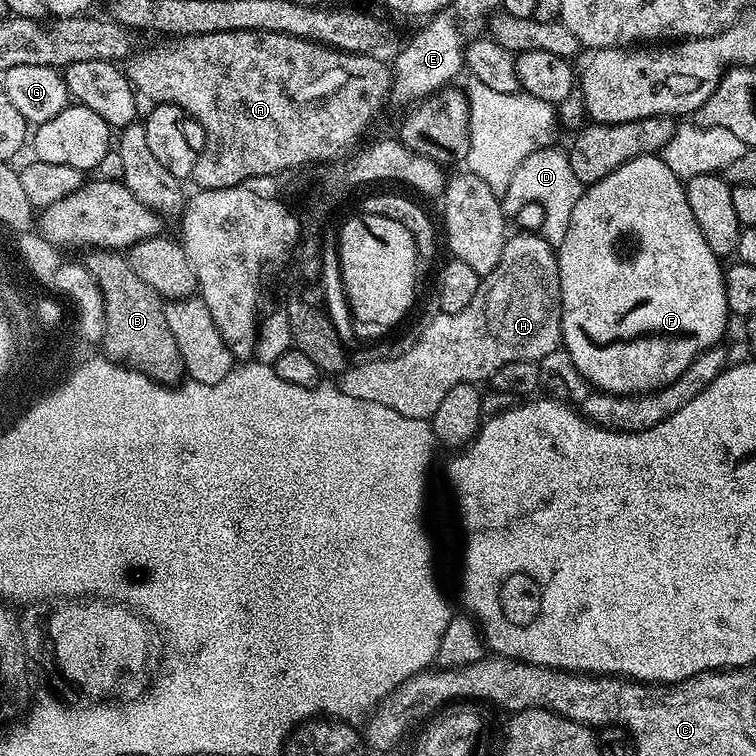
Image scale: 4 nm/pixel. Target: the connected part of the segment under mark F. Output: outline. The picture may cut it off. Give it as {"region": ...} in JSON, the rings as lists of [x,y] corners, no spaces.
{"region":[[[656,154],[650,156],[639,156],[630,162],[626,162],[622,166],[618,166],[618,170],[614,170],[610,174],[606,174],[606,178],[602,178],[597,184],[589,184],[585,187],[584,192],[578,198],[578,206],[574,206],[574,214],[570,214],[570,226],[566,230],[566,238],[558,245],[558,259],[560,261],[560,289],[562,290],[562,330],[564,331],[564,339],[562,341],[563,351],[570,354],[570,358],[578,366],[578,370],[588,381],[593,389],[599,390],[601,393],[612,393],[620,396],[643,396],[644,393],[654,393],[660,388],[666,388],[683,375],[688,366],[695,362],[695,359],[703,352],[710,348],[715,348],[721,343],[720,339],[724,336],[724,331],[728,328],[728,319],[730,313],[728,311],[728,303],[726,302],[726,286],[724,285],[725,269],[722,267],[721,257],[714,254],[714,250],[710,250],[710,246],[706,242],[706,238],[702,234],[702,230],[698,226],[698,222],[694,218],[694,210],[690,210],[690,202],[686,198],[686,190],[684,189],[685,181],[679,180],[674,174],[674,170],[670,170],[670,166],[666,166],[666,162]]]}

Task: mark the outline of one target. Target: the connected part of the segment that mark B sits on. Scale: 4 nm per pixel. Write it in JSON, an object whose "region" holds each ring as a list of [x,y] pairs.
{"region":[[[93,248],[83,257],[84,268],[94,278],[104,299],[103,355],[141,372],[159,384],[175,386],[185,375],[182,354],[170,326],[166,326],[165,301],[130,266],[127,255],[111,248]]]}

